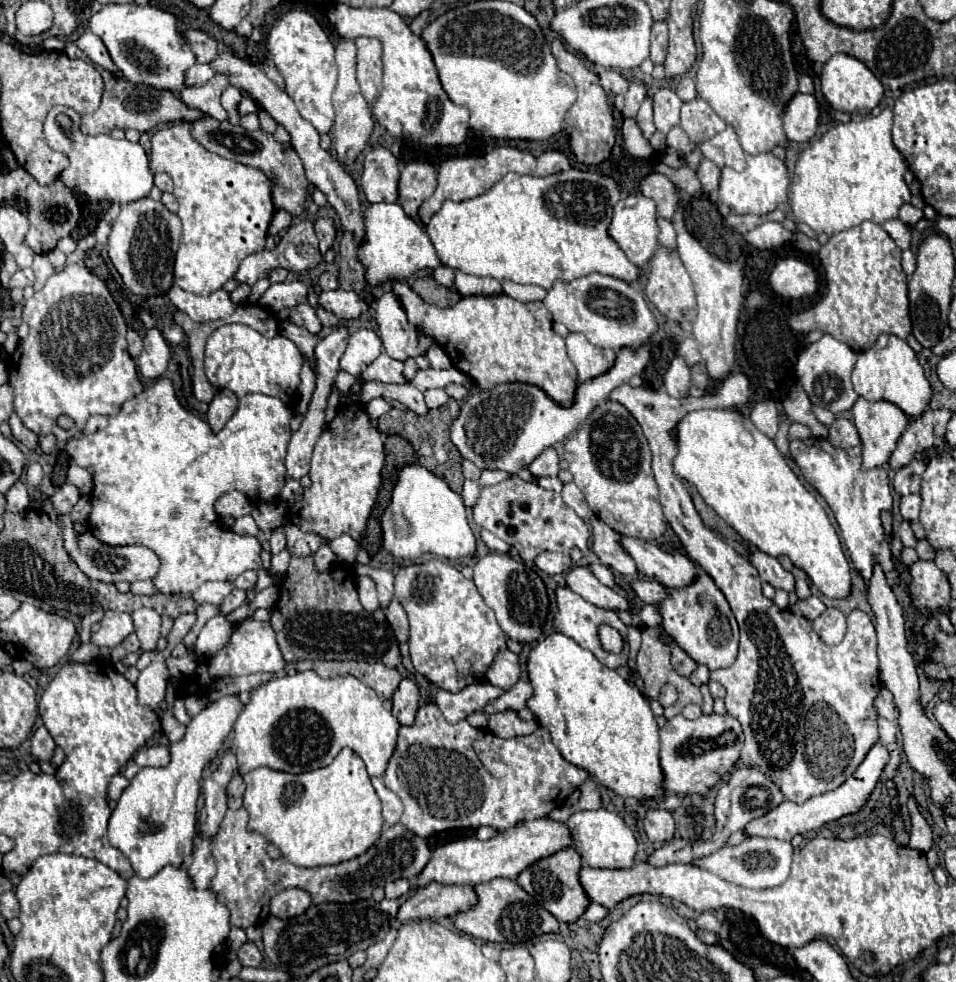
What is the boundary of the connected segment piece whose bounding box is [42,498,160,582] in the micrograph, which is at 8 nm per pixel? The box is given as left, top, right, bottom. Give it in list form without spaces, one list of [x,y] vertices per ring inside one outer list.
[[[42,498],[44,506],[42,510],[62,528],[62,534],[64,534],[64,548],[68,552],[68,556],[78,564],[78,568],[94,578],[94,580],[100,580],[100,582],[120,582],[120,580],[126,580],[126,582],[134,582],[134,580],[152,580],[160,568],[160,560],[158,556],[150,550],[150,548],[144,548],[144,546],[108,546],[108,544],[102,544],[92,532],[76,532],[72,528],[72,522],[68,516],[60,516],[60,518],[54,518],[52,514],[52,506],[50,506],[50,500]]]

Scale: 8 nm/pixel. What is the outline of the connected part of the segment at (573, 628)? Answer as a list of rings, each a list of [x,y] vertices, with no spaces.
[[[558,588],[556,590],[556,614],[554,614],[554,630],[556,632],[562,632],[566,636],[570,636],[572,640],[576,640],[582,648],[590,650],[604,666],[608,668],[618,668],[618,666],[626,666],[628,662],[628,648],[624,650],[624,654],[610,654],[606,652],[602,646],[600,646],[600,640],[598,640],[598,626],[606,622],[610,626],[614,626],[624,638],[626,638],[626,624],[618,618],[616,612],[610,612],[610,610],[602,610],[590,602],[586,602],[582,596],[574,594],[570,588]]]

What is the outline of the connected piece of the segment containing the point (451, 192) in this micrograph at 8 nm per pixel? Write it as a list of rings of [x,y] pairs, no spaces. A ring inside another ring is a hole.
[[[498,146],[492,152],[484,156],[464,156],[464,158],[450,158],[440,164],[437,171],[436,192],[420,206],[420,220],[426,224],[434,212],[440,210],[444,200],[454,200],[462,202],[474,196],[484,194],[488,188],[492,188],[498,180],[502,180],[504,174],[508,172],[518,172],[518,174],[534,174],[536,168],[536,158],[530,152],[522,152],[512,146]]]

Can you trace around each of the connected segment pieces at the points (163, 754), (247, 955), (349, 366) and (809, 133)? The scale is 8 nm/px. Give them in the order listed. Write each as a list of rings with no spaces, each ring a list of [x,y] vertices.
[[[154,744],[148,746],[144,750],[140,750],[134,758],[134,762],[138,766],[154,766],[154,768],[162,768],[170,762],[170,748],[162,746],[162,744]]]
[[[244,942],[242,946],[240,946],[240,950],[238,950],[238,960],[240,960],[240,964],[242,966],[260,966],[260,962],[262,962],[262,952],[256,948],[256,944],[254,942]]]
[[[362,328],[350,336],[348,348],[340,360],[340,370],[358,378],[362,370],[380,356],[380,352],[382,352],[380,336],[374,330]]]
[[[794,94],[782,112],[782,124],[788,140],[810,140],[818,126],[818,103],[814,95]]]

